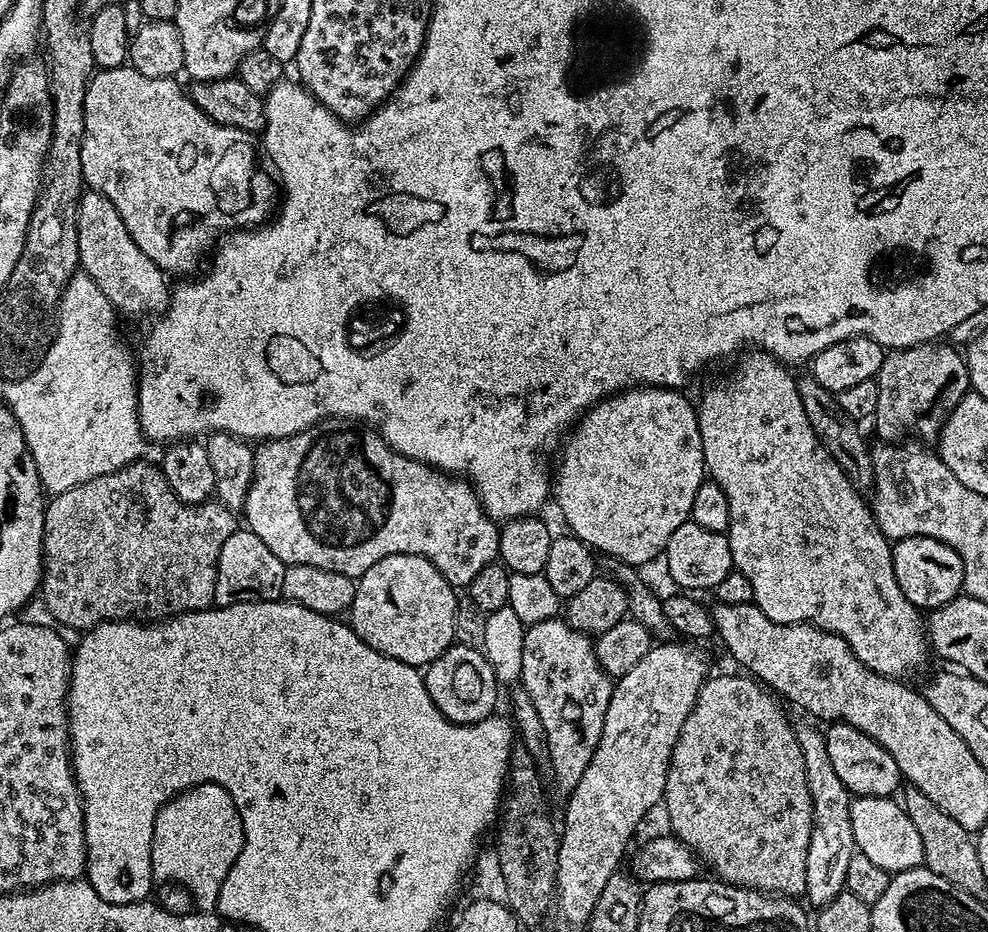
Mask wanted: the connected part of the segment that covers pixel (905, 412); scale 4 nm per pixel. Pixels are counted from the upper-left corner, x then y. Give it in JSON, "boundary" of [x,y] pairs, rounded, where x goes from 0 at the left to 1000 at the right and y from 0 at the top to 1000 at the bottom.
{"boundary":[[[940,367],[937,369],[926,369],[920,373],[908,373],[900,377],[893,388],[893,397],[889,397],[886,410],[889,414],[889,436],[885,454],[887,464],[895,472],[907,472],[915,464],[915,455],[919,459],[928,459],[935,468],[946,469],[951,462],[951,456],[955,453],[956,443],[939,442],[948,433],[954,440],[963,440],[974,431],[974,427],[982,420],[980,411],[980,388],[975,381],[972,382],[967,372],[955,367]]]}

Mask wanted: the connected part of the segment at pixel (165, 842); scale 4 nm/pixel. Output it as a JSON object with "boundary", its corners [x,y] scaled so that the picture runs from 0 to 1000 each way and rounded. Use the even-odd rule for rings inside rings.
{"boundary":[[[206,840],[199,847],[176,854],[162,867],[158,874],[153,908],[155,941],[159,945],[174,946],[170,948],[186,952],[203,977],[214,977],[219,973],[224,951],[243,918],[246,907],[247,883],[238,858],[227,844],[217,840]]]}

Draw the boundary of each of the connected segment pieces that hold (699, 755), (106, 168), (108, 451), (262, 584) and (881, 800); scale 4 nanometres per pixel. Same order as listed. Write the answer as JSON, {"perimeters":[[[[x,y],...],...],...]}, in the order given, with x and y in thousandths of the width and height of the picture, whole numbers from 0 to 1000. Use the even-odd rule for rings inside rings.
{"perimeters":[[[[725,723],[722,730],[721,726],[714,729],[680,806],[680,817],[676,820],[676,838],[670,863],[671,866],[676,866],[676,880],[680,883],[679,896],[693,906],[698,913],[703,914],[712,926],[714,923],[725,935],[722,937],[734,948],[745,948],[749,953],[763,953],[774,959],[810,964],[816,958],[816,925],[822,898],[822,853],[818,847],[816,818],[808,800],[803,774],[800,775],[794,769],[788,754],[790,755],[790,752],[776,737],[770,736],[756,723]]],[[[133,71],[100,74],[90,86],[87,97],[87,109],[85,111],[87,139],[83,144],[83,187],[85,188],[86,198],[92,205],[101,206],[118,223],[123,238],[128,240],[128,245],[132,249],[132,254],[140,262],[140,266],[144,268],[145,273],[152,277],[153,281],[158,282],[167,294],[175,292],[178,296],[186,296],[182,298],[190,298],[193,297],[190,295],[201,285],[202,275],[209,274],[207,276],[210,276],[212,274],[211,265],[215,261],[216,265],[228,251],[235,251],[240,247],[254,247],[272,235],[271,223],[276,222],[275,224],[278,224],[281,219],[281,197],[274,188],[271,190],[269,186],[262,185],[259,181],[259,159],[261,163],[261,155],[260,151],[259,155],[255,151],[258,150],[256,143],[241,139],[237,135],[222,133],[217,127],[210,124],[194,108],[193,102],[187,95],[185,99],[178,89],[179,87],[174,84],[169,86],[156,84],[153,86],[144,79],[140,79],[140,75],[136,75]]],[[[84,290],[74,292],[61,317],[61,329],[55,340],[55,354],[60,359],[56,372],[47,379],[48,386],[28,399],[28,412],[16,421],[11,411],[3,413],[2,429],[53,429],[53,446],[49,446],[49,459],[28,459],[24,467],[32,485],[34,500],[40,510],[41,520],[50,529],[66,528],[91,513],[111,509],[120,502],[129,502],[143,492],[148,469],[142,457],[142,426],[140,424],[140,391],[121,366],[117,353],[119,335]]],[[[241,569],[229,577],[225,594],[221,594],[221,620],[217,629],[218,651],[244,648],[245,646],[269,646],[286,641],[285,620],[288,606],[275,593],[273,586],[261,577],[261,573]]],[[[897,854],[865,855],[862,859],[862,885],[869,917],[881,921],[881,925],[893,929],[893,933],[906,938],[935,927],[933,899],[906,857]]]]}

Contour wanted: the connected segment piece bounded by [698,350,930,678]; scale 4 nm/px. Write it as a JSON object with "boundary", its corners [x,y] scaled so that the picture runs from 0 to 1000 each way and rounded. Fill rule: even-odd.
{"boundary":[[[757,376],[752,379],[753,383],[749,386],[749,399],[741,399],[734,408],[729,408],[726,412],[721,412],[713,421],[713,426],[710,427],[709,433],[706,429],[706,445],[709,448],[709,469],[711,470],[711,487],[713,488],[713,501],[716,510],[723,517],[727,517],[727,521],[731,521],[731,527],[735,530],[735,539],[739,539],[739,564],[736,569],[737,580],[739,582],[739,594],[741,595],[741,603],[744,613],[755,616],[755,620],[759,620],[759,629],[763,629],[763,647],[765,647],[771,655],[771,659],[775,659],[775,663],[779,663],[783,667],[791,667],[793,670],[822,670],[826,674],[835,674],[837,678],[842,678],[845,682],[851,682],[851,685],[861,693],[866,705],[877,714],[881,719],[885,719],[889,723],[894,725],[902,725],[904,727],[914,726],[915,720],[918,717],[927,717],[934,710],[938,704],[941,704],[941,692],[937,681],[937,670],[933,664],[932,653],[926,652],[922,646],[917,642],[917,637],[913,637],[913,629],[909,629],[909,620],[905,620],[905,603],[903,602],[903,584],[898,575],[895,574],[895,570],[889,564],[887,554],[883,550],[880,538],[874,536],[871,529],[865,524],[862,518],[858,516],[858,510],[853,506],[848,500],[848,496],[842,488],[839,487],[834,481],[834,476],[830,472],[830,468],[824,461],[824,457],[820,457],[820,448],[816,448],[816,439],[812,437],[812,427],[808,423],[808,414],[806,413],[807,405],[801,403],[799,396],[795,392],[790,391],[788,386],[784,386],[780,380],[772,376]]]}

